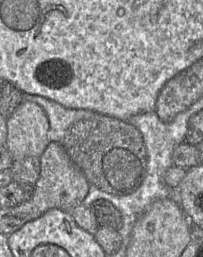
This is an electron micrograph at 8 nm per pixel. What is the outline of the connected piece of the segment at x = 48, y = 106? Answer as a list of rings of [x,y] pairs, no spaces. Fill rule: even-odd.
[[[22,92],[23,102],[35,102],[41,106],[49,119],[49,141],[62,143],[68,129],[76,122],[100,114],[86,109],[70,109],[39,95]]]

